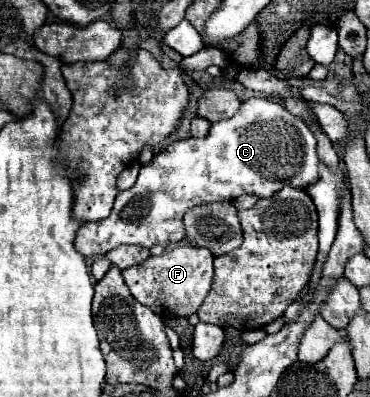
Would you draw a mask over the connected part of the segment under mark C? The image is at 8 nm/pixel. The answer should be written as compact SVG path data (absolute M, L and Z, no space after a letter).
M249 98L241 104L239 112L229 118L215 122L205 138L185 138L165 146L153 156L153 160L141 166L137 182L117 194L111 214L101 222L83 224L75 238L75 248L83 256L105 256L109 250L121 244L139 244L151 248L153 244L171 244L185 238L183 216L187 210L199 204L235 200L243 194L257 194L259 198L269 198L285 186L307 188L317 180L317 140L303 118L289 114L281 104L269 98Z

